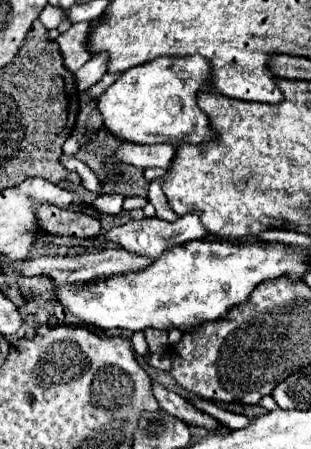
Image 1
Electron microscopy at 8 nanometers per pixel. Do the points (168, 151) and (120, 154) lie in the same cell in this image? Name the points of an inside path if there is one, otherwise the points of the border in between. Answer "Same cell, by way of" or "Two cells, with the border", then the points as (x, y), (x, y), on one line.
Same cell, by way of (163, 158)

